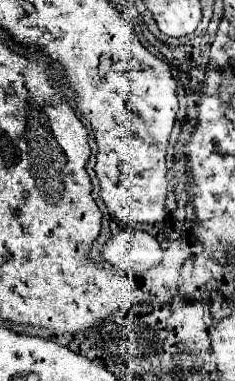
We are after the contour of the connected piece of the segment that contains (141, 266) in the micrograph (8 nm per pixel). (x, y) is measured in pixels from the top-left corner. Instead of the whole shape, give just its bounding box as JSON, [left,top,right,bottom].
[101,227,163,277]

